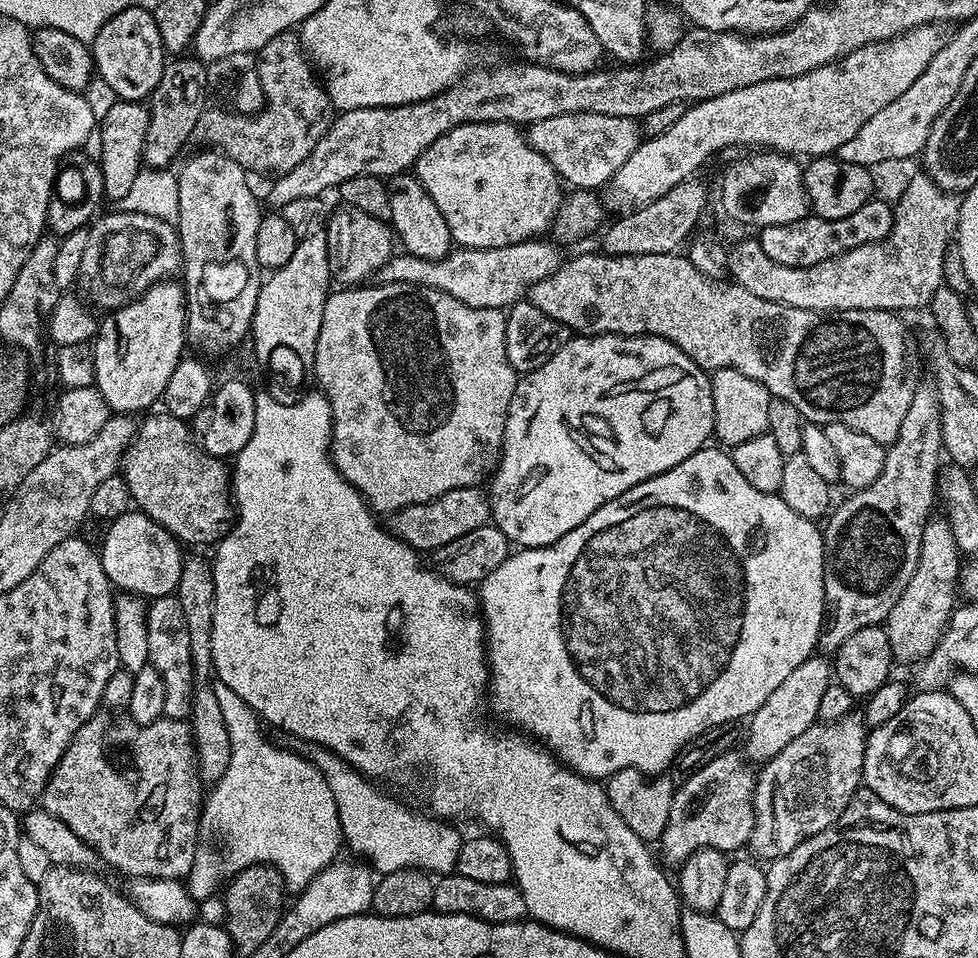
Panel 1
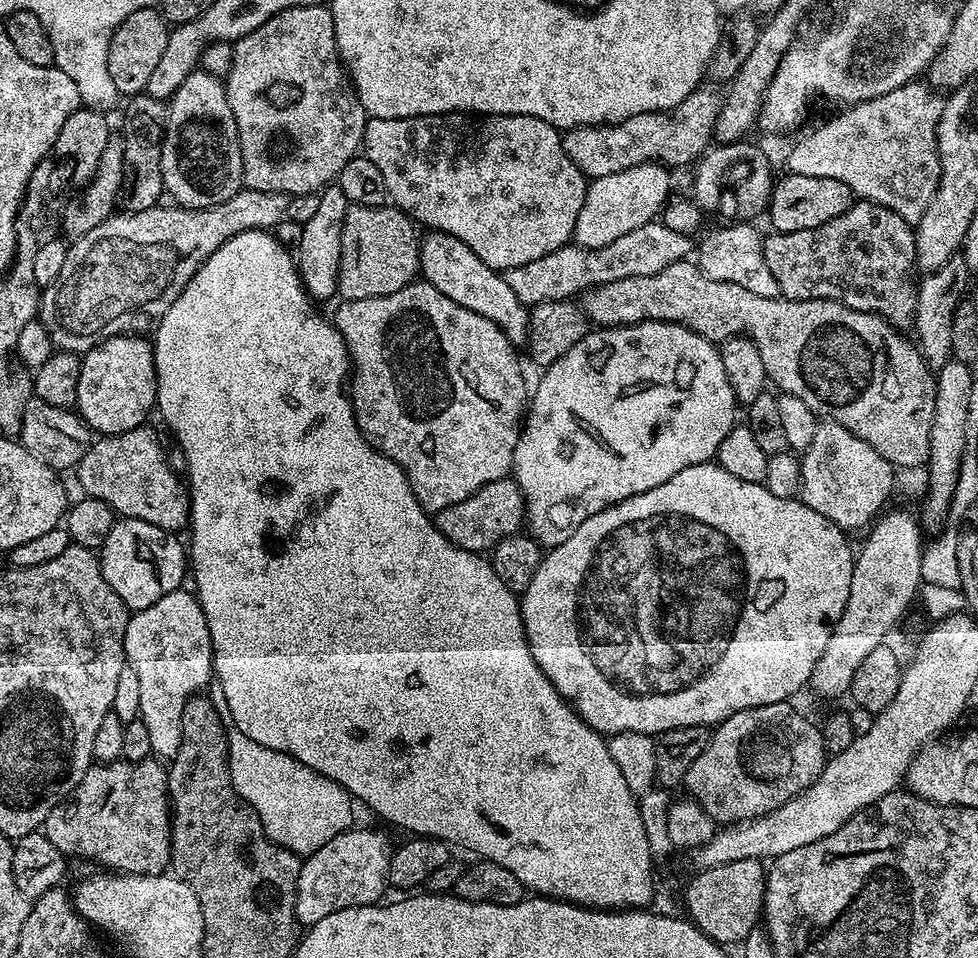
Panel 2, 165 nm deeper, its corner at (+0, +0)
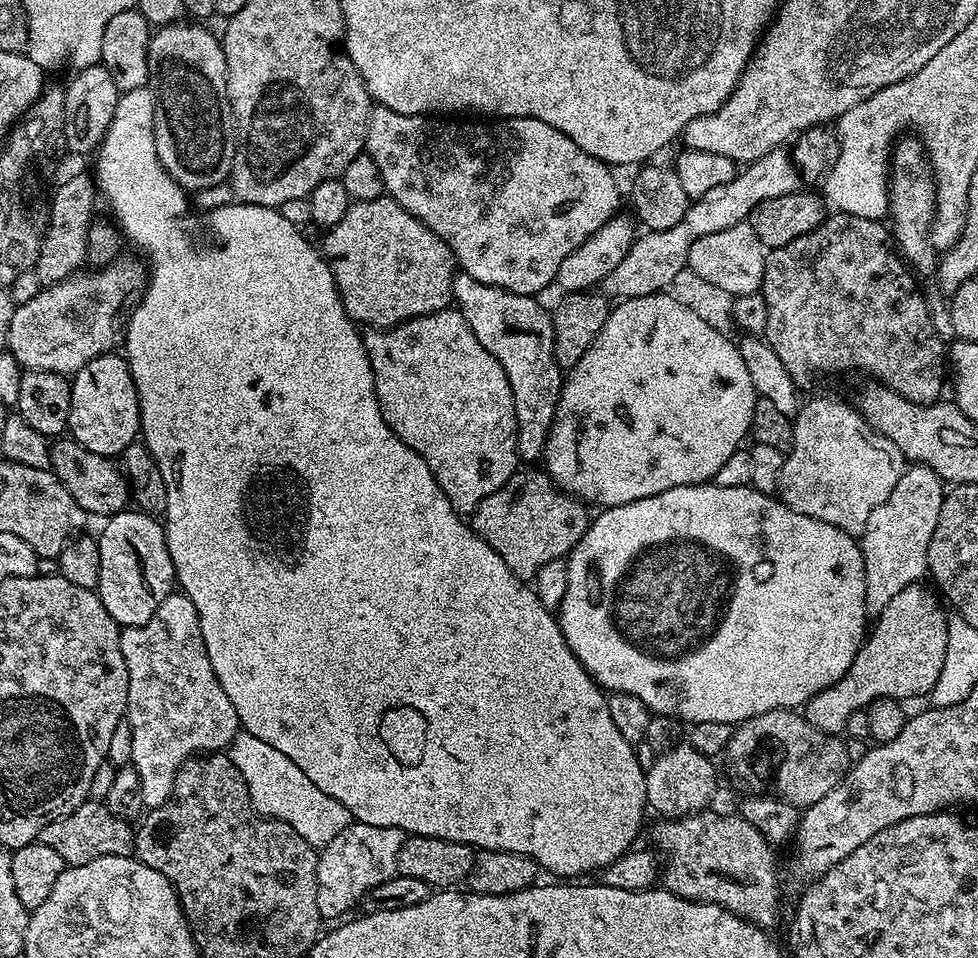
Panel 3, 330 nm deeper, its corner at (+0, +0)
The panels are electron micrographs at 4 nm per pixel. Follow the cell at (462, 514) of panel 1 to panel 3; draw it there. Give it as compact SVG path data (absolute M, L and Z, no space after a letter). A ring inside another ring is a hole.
M516 471L490 498L482 498L470 516L470 526L476 534L525 582L535 581L537 570L546 566L546 562L565 559L582 534L586 534L590 523L584 501L561 490L547 471L539 471Z

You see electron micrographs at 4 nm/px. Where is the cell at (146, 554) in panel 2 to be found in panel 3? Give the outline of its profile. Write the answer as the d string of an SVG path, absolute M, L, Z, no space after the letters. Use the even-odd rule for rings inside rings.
M125 510L109 516L103 521L104 529L98 532L100 541L100 569L95 591L100 593L102 606L106 606L106 614L114 618L121 629L142 626L150 622L154 610L162 606L165 598L173 595L176 584L176 571L174 562L170 558L168 543L164 537L163 523L155 516L139 510Z

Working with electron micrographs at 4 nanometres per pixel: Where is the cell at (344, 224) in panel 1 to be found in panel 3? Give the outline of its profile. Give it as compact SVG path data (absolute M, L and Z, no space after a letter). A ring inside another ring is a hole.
M385 194L370 202L349 203L342 222L327 229L322 240L322 255L328 261L342 306L353 322L368 328L393 328L404 320L440 312L453 303L452 279L458 271L450 246L431 232L414 214L410 214Z

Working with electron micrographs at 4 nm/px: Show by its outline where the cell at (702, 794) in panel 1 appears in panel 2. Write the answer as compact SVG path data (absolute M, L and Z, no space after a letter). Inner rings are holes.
M789 701L782 703L768 703L766 706L758 706L747 708L746 710L738 710L730 718L726 718L721 724L715 725L711 729L708 737L708 745L706 750L702 750L702 754L694 762L694 766L690 766L690 770L686 774L683 782L683 787L688 788L687 795L691 799L699 800L701 806L710 814L710 818L716 823L717 826L727 826L729 824L741 824L743 820L753 820L759 816L770 814L774 810L778 810L778 806L782 806L790 798L794 798L799 792L806 791L811 784L822 774L824 765L829 759L829 753L824 746L823 734L821 729L815 724L812 725L798 709L793 707L794 704Z

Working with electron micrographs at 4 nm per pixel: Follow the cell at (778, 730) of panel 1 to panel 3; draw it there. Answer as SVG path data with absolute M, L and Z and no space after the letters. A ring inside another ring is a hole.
M913 463L905 467L902 478L898 478L898 486L890 490L890 498L886 498L886 502L882 502L882 506L877 506L874 514L870 514L864 535L858 540L860 553L864 555L866 606L869 617L876 618L886 604L893 601L902 590L911 584L921 583L925 579L928 570L930 538L934 534L934 526L938 526L938 510L942 510L945 495L945 481L924 464Z

